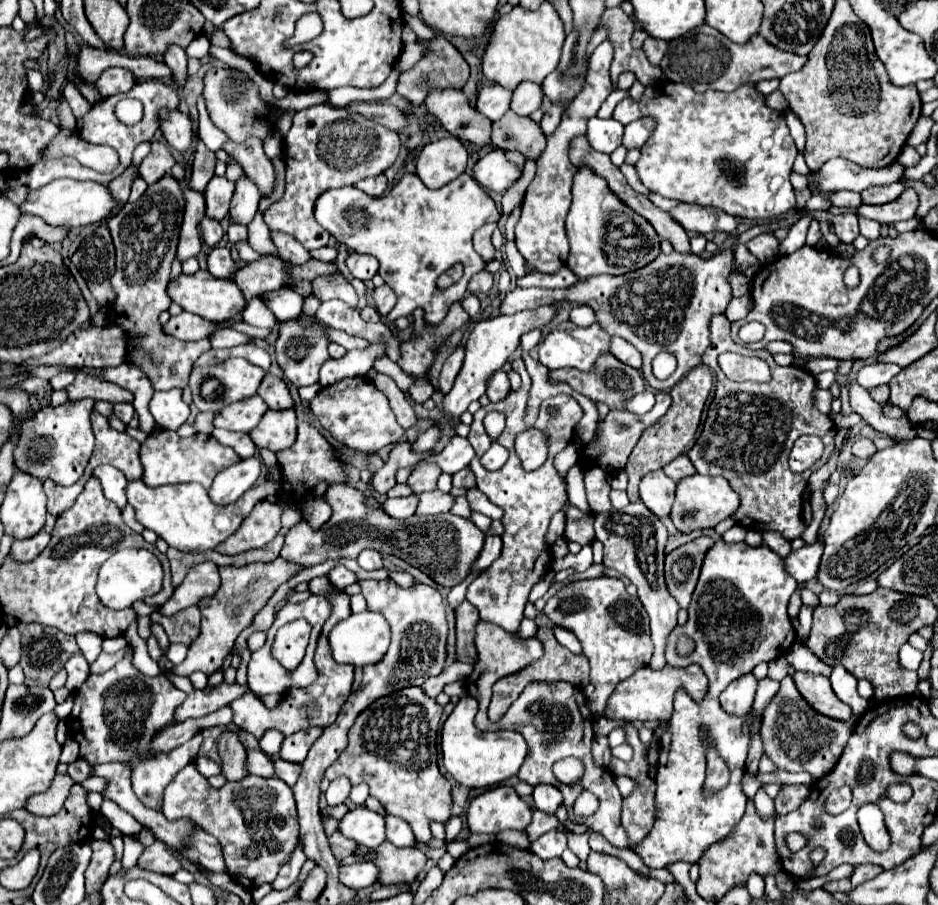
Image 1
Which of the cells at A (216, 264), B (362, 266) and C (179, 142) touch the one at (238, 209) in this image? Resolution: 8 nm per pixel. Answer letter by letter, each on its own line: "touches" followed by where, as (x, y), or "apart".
A: apart
B: apart
C: apart

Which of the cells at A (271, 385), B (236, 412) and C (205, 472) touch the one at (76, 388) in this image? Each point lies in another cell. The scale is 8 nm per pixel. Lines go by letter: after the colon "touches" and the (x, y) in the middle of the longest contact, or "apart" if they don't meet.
A: apart
B: apart
C: apart

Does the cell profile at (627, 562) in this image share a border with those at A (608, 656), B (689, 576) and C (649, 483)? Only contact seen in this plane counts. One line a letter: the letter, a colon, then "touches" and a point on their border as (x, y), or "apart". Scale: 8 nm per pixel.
A: touches (648, 627)
B: touches (666, 585)
C: touches (650, 509)

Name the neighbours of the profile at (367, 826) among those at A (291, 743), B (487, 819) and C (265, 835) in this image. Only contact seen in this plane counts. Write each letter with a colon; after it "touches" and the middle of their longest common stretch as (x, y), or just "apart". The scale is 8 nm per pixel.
A: apart
B: apart
C: apart

